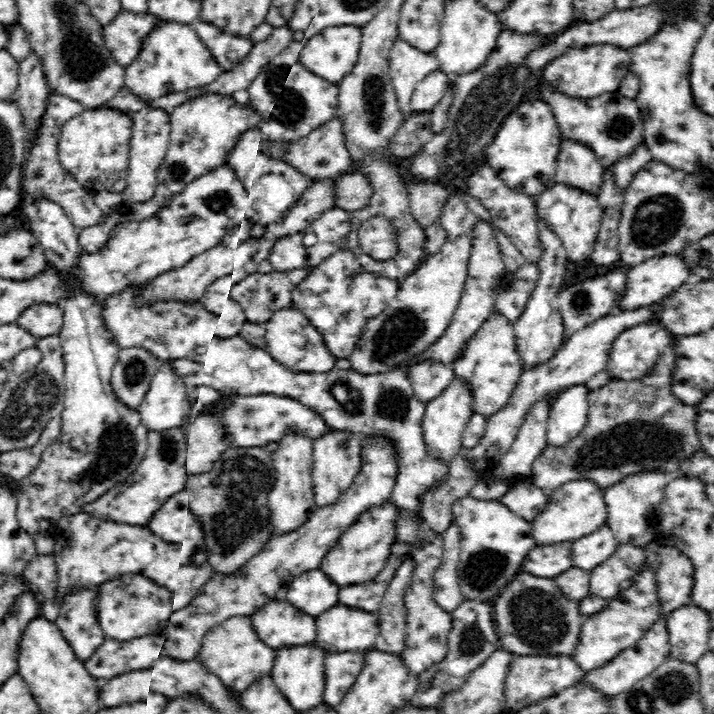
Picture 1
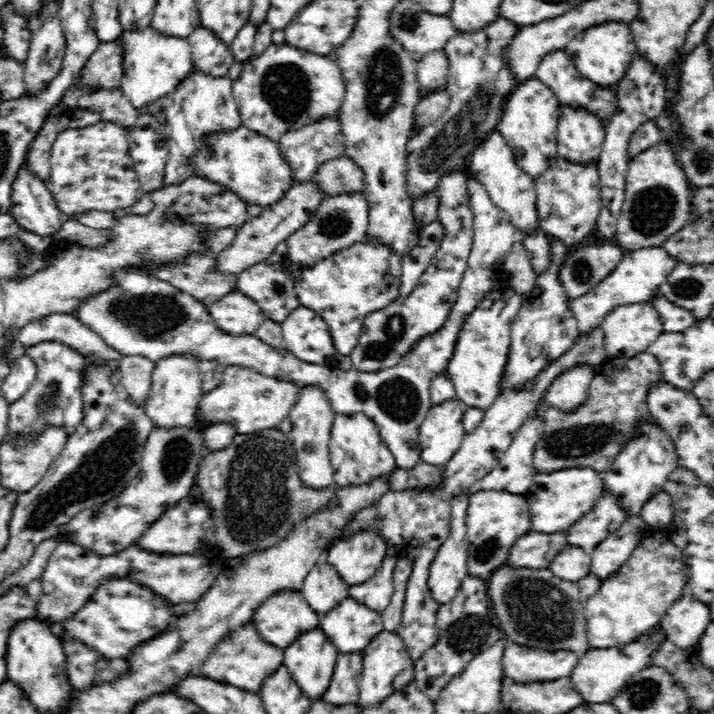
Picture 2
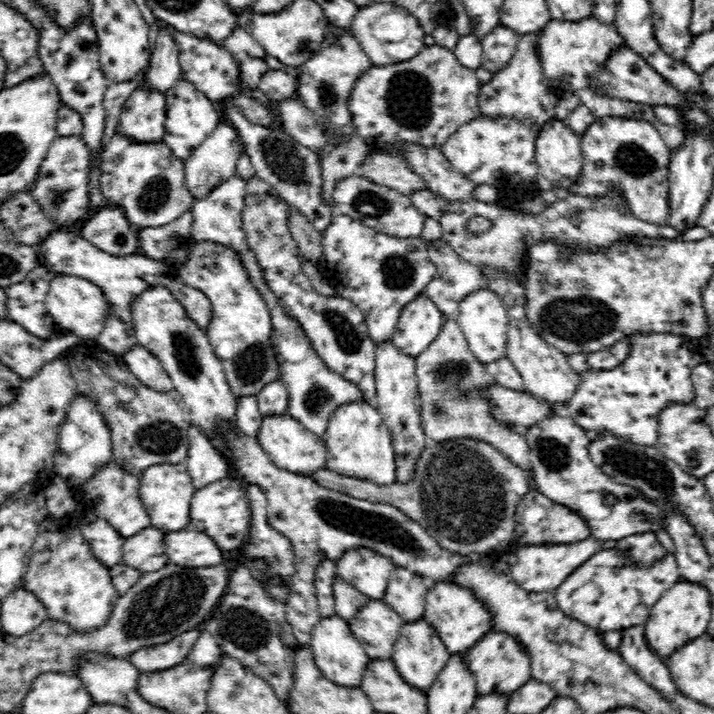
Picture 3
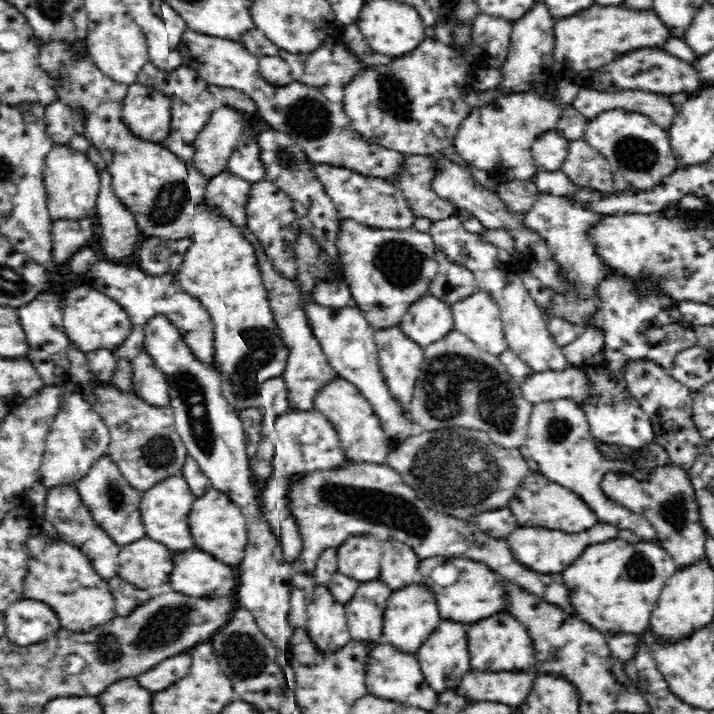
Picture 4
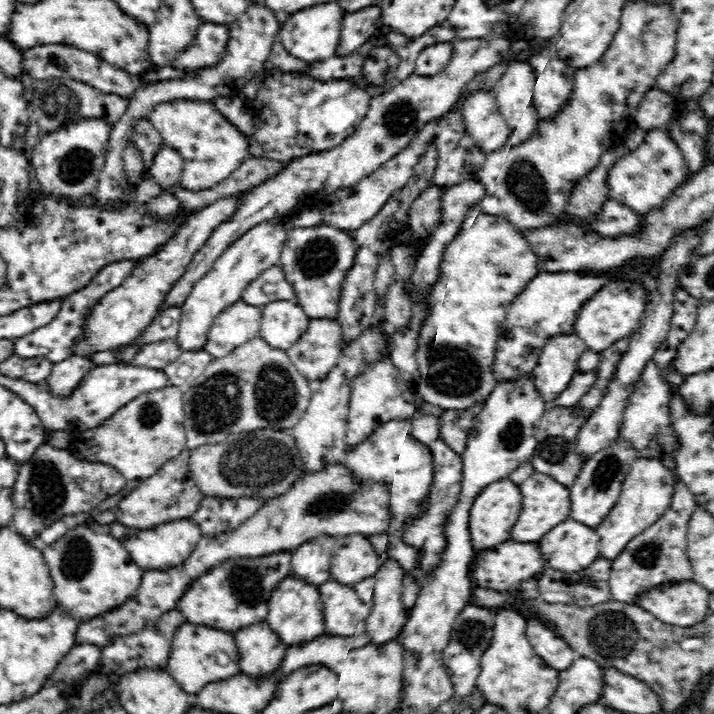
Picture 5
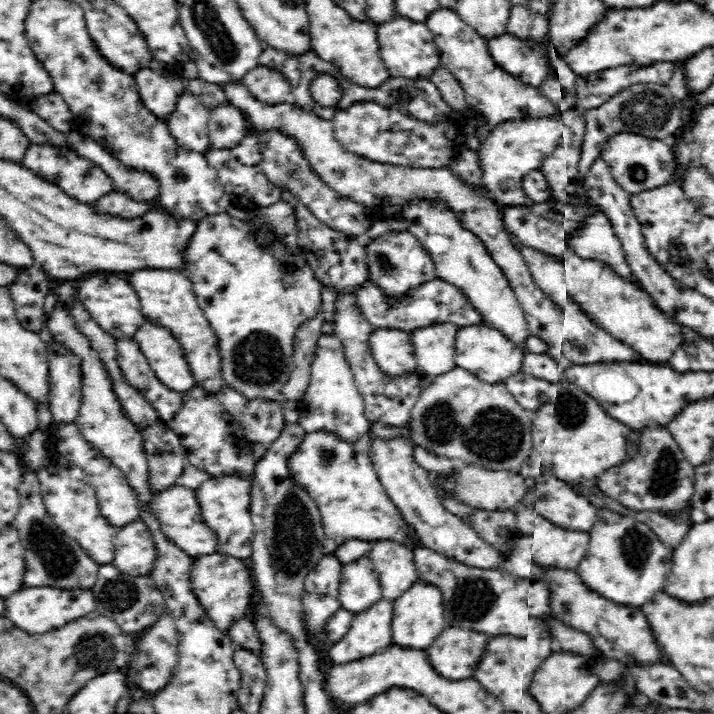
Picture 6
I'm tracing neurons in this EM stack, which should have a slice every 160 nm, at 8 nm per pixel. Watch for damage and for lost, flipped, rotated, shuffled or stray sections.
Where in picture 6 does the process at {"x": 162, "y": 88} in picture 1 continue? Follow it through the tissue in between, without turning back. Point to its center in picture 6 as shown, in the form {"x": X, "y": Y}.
{"x": 673, "y": 32}

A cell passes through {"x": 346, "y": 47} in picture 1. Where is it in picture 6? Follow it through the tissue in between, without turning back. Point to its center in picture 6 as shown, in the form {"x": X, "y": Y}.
{"x": 406, "y": 46}

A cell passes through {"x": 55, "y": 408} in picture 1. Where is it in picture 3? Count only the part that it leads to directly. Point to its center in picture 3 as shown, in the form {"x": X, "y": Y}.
{"x": 627, "y": 402}

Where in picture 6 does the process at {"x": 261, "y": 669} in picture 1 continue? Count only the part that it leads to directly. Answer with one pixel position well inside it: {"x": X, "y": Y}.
{"x": 514, "y": 668}

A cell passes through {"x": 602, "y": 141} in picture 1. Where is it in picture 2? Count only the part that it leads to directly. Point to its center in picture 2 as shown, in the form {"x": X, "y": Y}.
{"x": 558, "y": 72}

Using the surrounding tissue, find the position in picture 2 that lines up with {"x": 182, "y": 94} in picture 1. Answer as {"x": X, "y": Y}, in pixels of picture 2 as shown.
{"x": 176, "y": 104}

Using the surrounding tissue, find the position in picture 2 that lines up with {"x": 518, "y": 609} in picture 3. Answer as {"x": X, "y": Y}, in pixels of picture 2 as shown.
{"x": 209, "y": 614}

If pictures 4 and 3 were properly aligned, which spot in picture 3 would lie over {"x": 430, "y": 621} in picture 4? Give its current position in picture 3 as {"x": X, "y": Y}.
{"x": 440, "y": 649}

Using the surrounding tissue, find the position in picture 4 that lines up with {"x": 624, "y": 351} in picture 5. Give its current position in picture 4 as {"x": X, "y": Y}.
{"x": 93, "y": 350}

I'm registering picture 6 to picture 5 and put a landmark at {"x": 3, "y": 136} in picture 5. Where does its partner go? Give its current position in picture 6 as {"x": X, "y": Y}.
{"x": 709, "y": 138}

